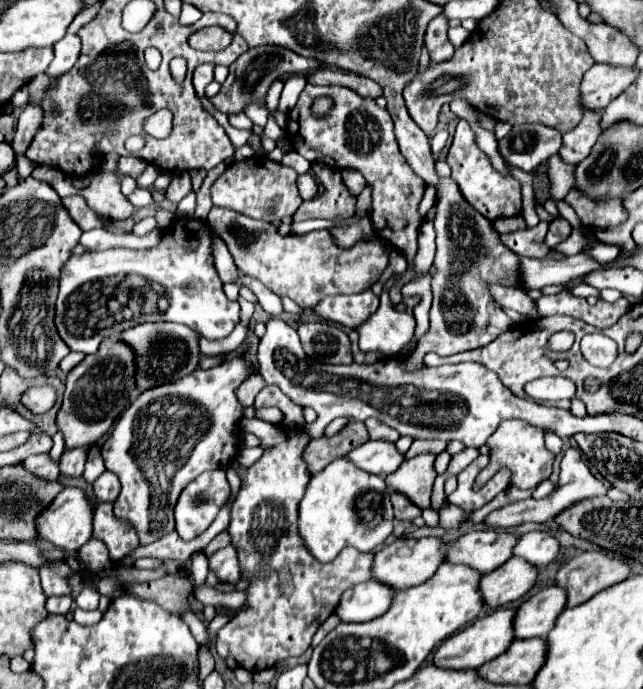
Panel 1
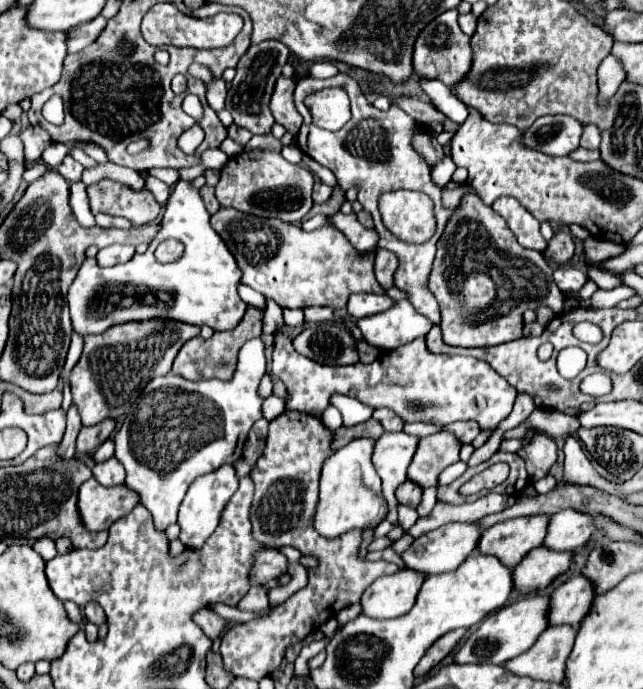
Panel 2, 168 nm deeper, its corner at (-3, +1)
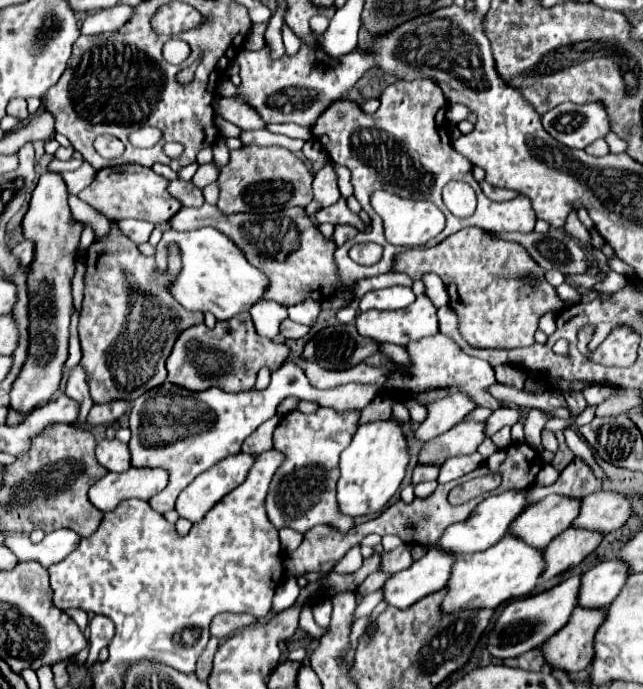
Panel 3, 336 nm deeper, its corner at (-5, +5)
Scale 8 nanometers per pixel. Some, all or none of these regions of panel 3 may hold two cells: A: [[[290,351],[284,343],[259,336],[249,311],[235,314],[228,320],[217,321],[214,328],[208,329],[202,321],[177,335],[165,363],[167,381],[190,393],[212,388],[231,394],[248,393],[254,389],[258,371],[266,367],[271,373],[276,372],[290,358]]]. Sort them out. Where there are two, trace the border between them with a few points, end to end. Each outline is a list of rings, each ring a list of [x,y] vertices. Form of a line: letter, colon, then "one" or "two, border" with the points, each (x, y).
A: one

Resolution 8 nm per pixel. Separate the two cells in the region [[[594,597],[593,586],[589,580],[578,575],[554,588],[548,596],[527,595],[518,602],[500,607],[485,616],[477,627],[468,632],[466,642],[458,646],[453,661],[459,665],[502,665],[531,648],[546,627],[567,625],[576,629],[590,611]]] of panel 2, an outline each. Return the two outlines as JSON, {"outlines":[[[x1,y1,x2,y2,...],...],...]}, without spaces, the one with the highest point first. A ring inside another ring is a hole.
{"outlines":[[[581,575,569,578,548,595,548,627,567,625,576,629,590,611,594,597,589,580]],[[533,594,493,611,485,616,477,627,468,632,465,637,466,642,461,643,454,654,454,663,459,665,502,665,507,660,526,652,534,645,539,634,548,627,546,618,548,606,547,595]]]}

